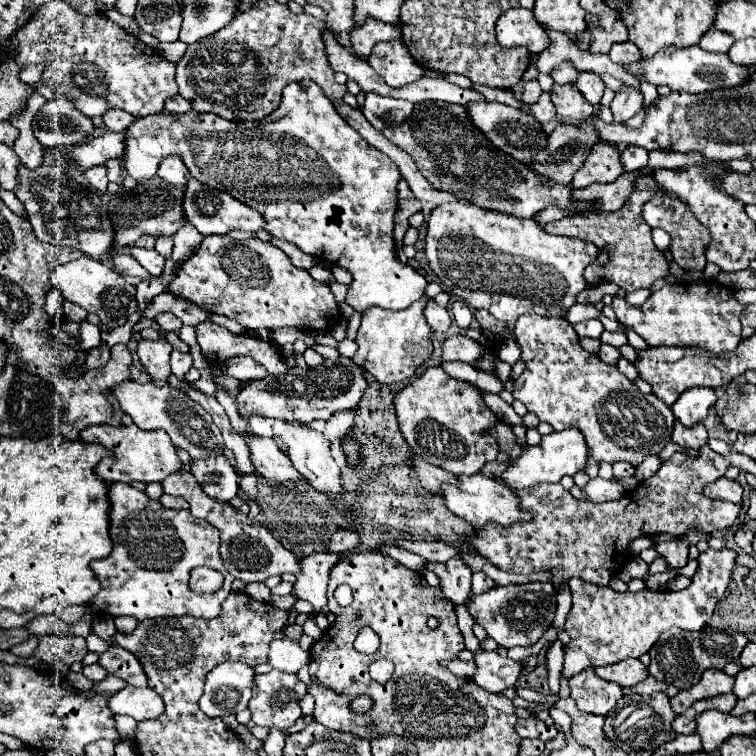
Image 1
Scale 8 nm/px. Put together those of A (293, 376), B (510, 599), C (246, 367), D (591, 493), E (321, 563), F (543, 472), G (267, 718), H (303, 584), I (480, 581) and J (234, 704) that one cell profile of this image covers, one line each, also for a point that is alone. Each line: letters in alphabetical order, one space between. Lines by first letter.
A
B
C
D
E H
F
G
I
J

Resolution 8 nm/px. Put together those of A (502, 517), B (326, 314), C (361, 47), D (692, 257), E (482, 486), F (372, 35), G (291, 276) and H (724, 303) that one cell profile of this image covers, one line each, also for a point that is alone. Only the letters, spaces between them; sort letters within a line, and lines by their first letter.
A E
B G
C F
D
H

